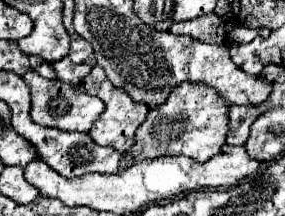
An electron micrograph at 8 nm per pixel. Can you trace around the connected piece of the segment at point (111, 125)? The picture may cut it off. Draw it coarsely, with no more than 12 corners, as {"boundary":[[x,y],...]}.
{"boundary":[[96,64],[84,78],[106,110],[90,130],[98,146],[128,152],[148,106],[116,88]]}

